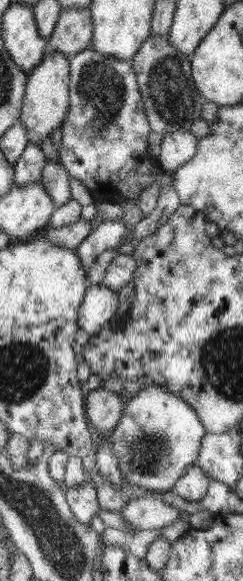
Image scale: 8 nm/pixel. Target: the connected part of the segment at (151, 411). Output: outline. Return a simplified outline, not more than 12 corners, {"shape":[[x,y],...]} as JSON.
{"shape":[[145,385],[108,442],[126,482],[173,491],[206,435],[183,397]]}

